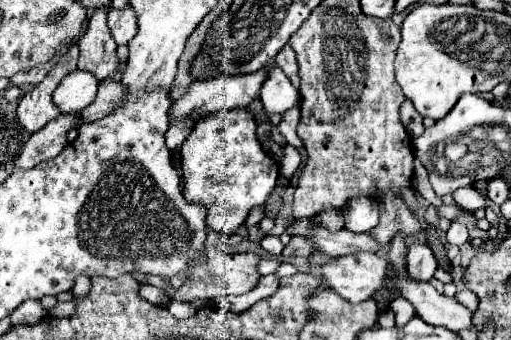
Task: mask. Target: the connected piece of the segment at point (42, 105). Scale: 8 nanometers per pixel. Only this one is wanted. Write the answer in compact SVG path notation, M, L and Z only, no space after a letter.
M70 45L66 55L60 57L54 69L46 75L46 79L40 81L36 87L32 87L24 97L20 97L18 119L28 133L42 129L48 121L60 115L58 107L52 101L52 93L58 87L58 83L76 69L76 59L78 59L78 45Z

